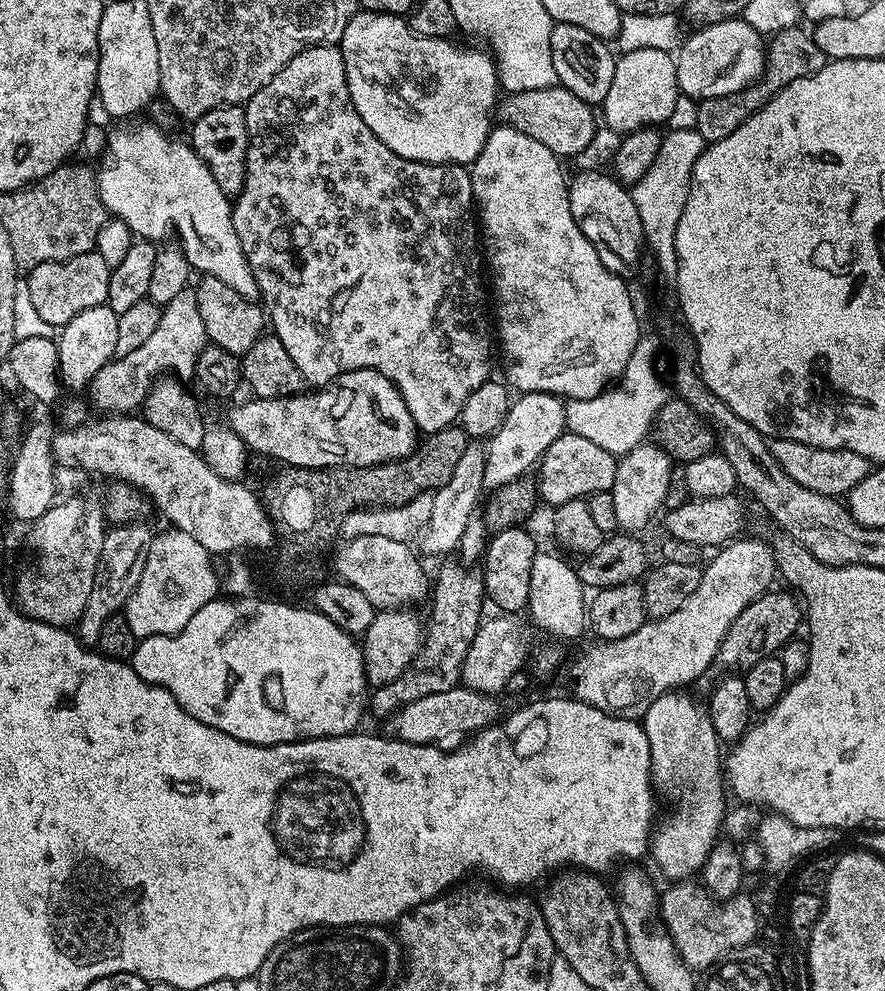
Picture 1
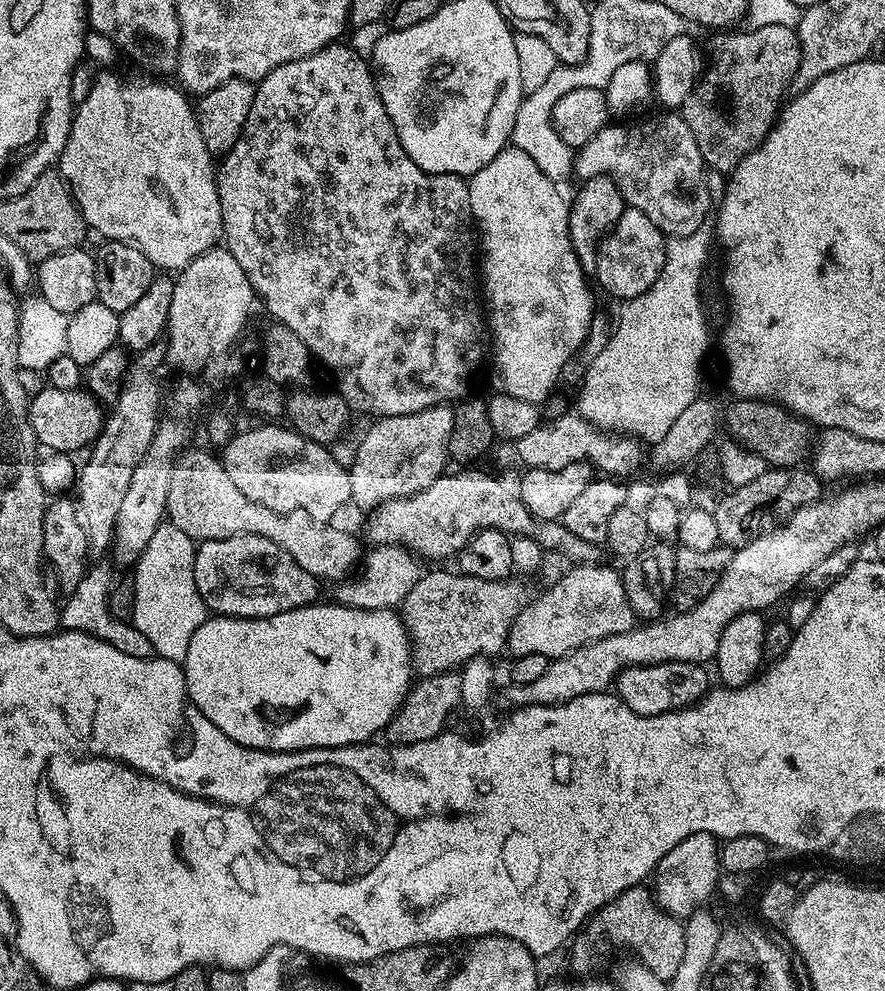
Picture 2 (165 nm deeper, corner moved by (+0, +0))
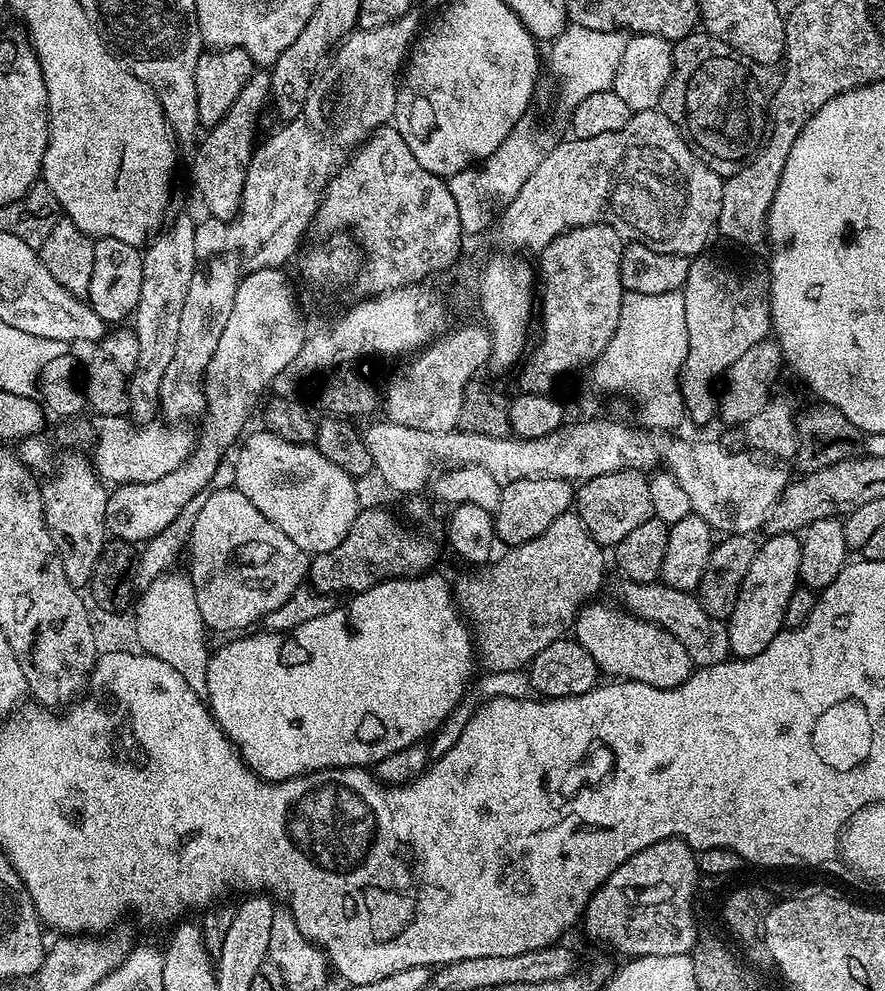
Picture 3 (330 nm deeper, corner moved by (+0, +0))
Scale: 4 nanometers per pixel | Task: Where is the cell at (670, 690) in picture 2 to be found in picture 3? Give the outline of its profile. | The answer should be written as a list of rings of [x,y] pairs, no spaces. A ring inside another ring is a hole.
[[[589,602],[580,609],[574,625],[574,638],[594,658],[608,678],[633,680],[655,688],[673,688],[686,682],[694,665],[686,646],[665,628],[639,620],[623,607]]]

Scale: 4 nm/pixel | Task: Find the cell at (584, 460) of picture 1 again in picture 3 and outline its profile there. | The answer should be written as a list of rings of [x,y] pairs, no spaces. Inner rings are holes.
[[[549,476],[522,478],[518,482],[503,485],[500,490],[500,501],[494,513],[496,521],[496,539],[501,545],[515,546],[538,538],[554,518],[569,511],[574,504],[573,481]]]

